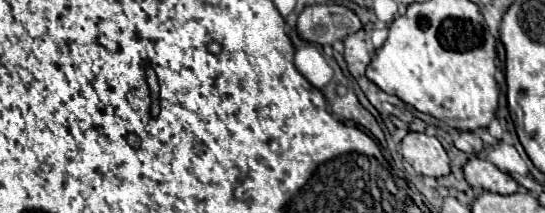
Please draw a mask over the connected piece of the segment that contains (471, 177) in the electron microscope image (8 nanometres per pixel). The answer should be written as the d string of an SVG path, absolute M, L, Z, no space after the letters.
M471 155L467 165L463 167L465 171L465 179L473 189L479 191L491 191L491 193L499 193L499 195L511 195L517 191L517 183L513 181L511 175L503 173L501 169L497 169L491 161L481 159Z

